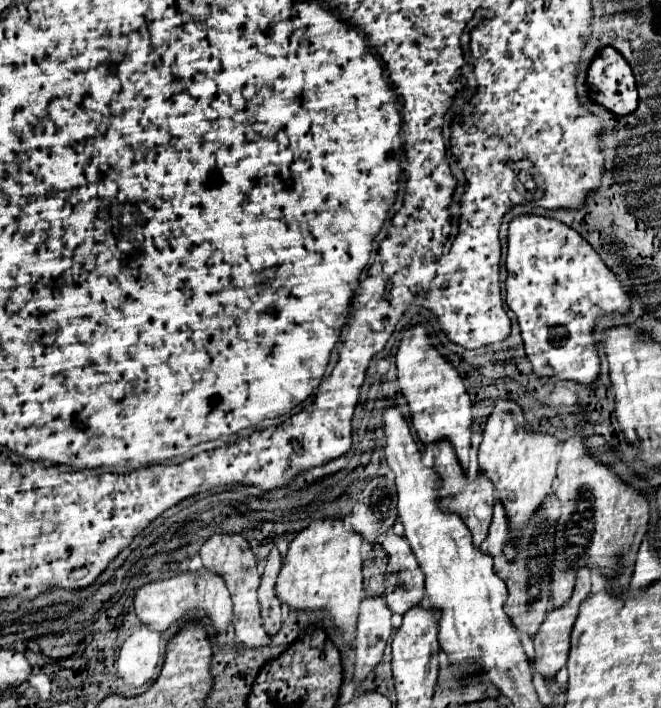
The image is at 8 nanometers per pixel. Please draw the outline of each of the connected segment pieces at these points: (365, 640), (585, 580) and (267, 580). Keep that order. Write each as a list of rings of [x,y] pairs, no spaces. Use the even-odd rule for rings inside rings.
[[[380,595],[364,597],[364,601],[360,603],[360,615],[358,615],[356,639],[354,639],[356,683],[360,683],[368,675],[368,671],[372,671],[382,659],[382,651],[392,633],[390,615],[392,611],[386,607],[384,597]]]
[[[580,567],[578,573],[576,573],[576,583],[574,583],[572,597],[570,597],[562,607],[552,609],[552,611],[546,615],[544,623],[540,625],[538,633],[534,635],[534,647],[536,647],[536,671],[542,673],[542,677],[552,679],[552,677],[558,673],[558,669],[566,665],[568,651],[570,651],[570,631],[572,631],[574,621],[576,621],[580,601],[582,601],[588,593],[590,593],[590,571],[588,571],[588,567]]]
[[[274,545],[268,559],[266,559],[266,567],[262,573],[262,583],[258,589],[258,601],[262,605],[262,619],[264,619],[264,627],[270,635],[274,635],[280,629],[282,617],[280,617],[280,601],[276,597],[274,591],[274,583],[276,583],[276,573],[280,571],[282,559],[278,553],[278,547]]]

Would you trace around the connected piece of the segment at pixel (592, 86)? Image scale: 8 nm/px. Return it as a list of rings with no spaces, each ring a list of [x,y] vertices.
[[[602,47],[588,67],[588,95],[614,115],[628,115],[638,107],[638,91],[630,65],[614,47]]]

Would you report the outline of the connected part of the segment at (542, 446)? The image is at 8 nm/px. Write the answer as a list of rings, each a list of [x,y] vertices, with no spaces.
[[[506,399],[496,401],[494,411],[490,413],[484,427],[484,439],[480,443],[478,461],[480,471],[490,477],[498,489],[498,499],[502,501],[510,519],[512,537],[518,537],[530,515],[550,495],[550,485],[552,477],[556,475],[560,455],[560,441],[550,433],[526,429],[522,409],[510,409],[508,405],[510,401]]]

